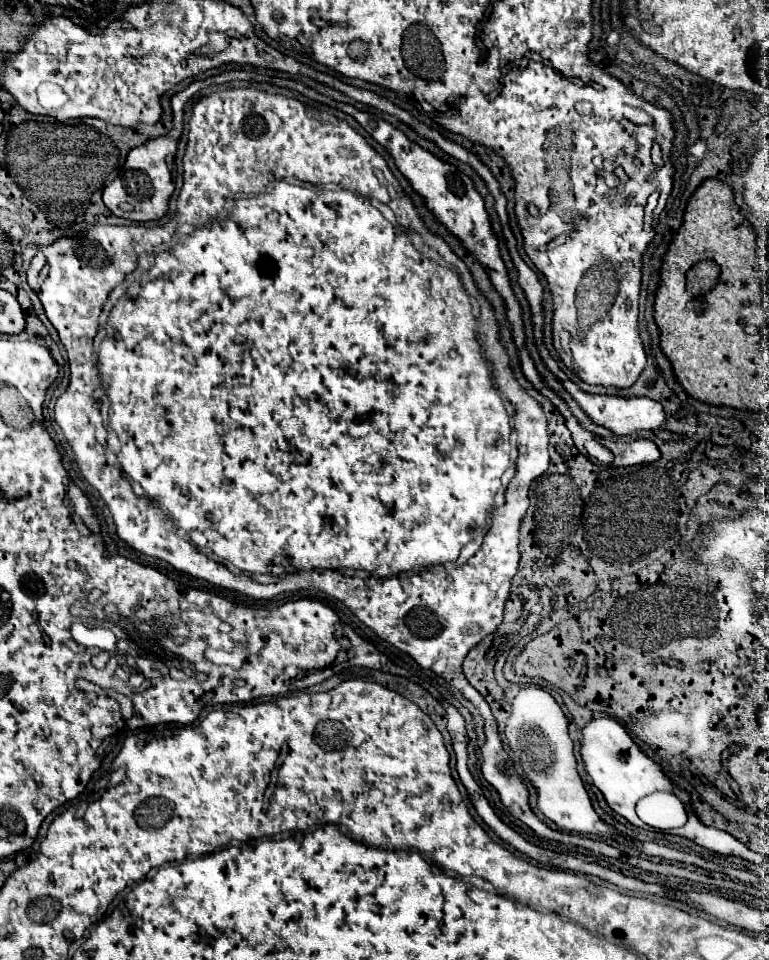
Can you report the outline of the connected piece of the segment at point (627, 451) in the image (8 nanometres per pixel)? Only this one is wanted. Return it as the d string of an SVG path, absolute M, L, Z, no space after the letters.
M603 438L603 444L613 452L615 466L631 466L631 464L649 464L655 462L661 452L655 442L647 438L639 438L635 442L615 442Z

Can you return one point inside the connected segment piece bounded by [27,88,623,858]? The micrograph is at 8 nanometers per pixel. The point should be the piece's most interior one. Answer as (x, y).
(296, 447)

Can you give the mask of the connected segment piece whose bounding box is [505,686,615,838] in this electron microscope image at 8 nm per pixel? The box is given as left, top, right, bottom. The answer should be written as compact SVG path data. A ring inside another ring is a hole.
M525 686L513 698L511 714L505 724L505 736L509 740L509 748L519 756L521 770L525 778L537 790L537 806L539 810L553 820L561 830L577 832L577 834L597 834L609 838L615 831L607 826L587 796L583 782L577 774L577 762L573 756L573 742L567 734L567 718L555 698L537 686Z

